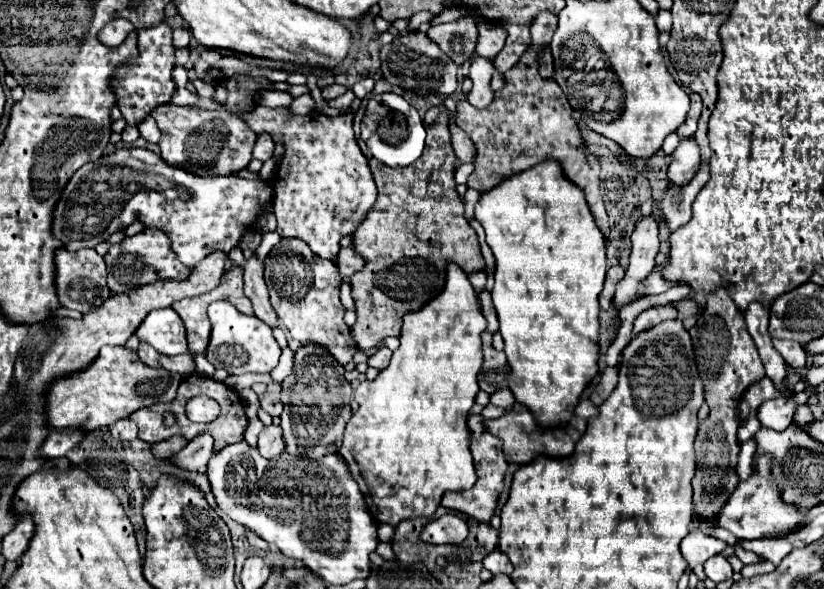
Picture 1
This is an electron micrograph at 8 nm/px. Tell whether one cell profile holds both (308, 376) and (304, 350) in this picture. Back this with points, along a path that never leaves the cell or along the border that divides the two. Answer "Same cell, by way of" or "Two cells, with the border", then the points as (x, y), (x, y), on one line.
Same cell, by way of (299, 359)

